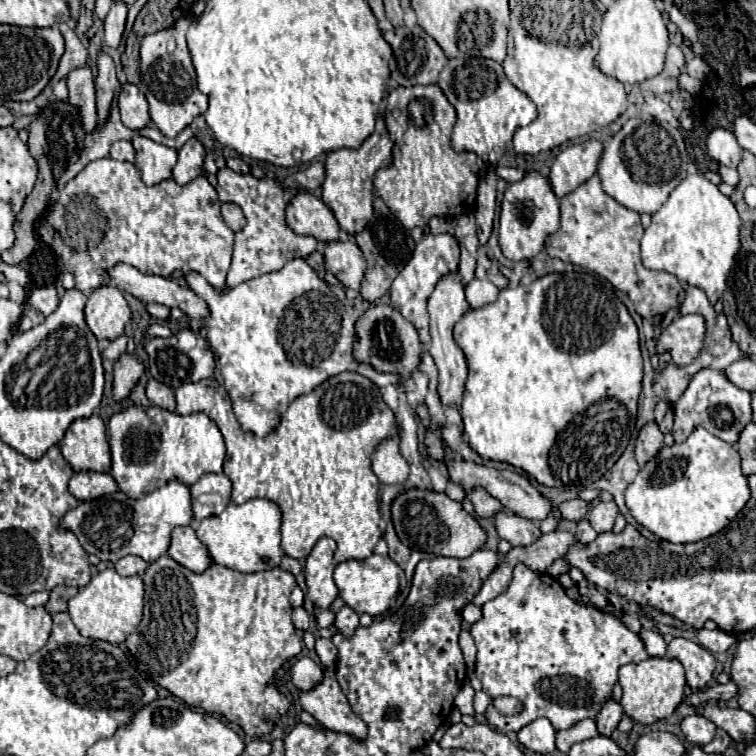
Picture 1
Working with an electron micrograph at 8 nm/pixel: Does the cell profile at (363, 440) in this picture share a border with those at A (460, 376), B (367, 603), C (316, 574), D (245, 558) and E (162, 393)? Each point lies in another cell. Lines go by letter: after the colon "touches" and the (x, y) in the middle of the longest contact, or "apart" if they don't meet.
A: apart
B: touches (354, 559)
C: touches (317, 541)
D: touches (279, 514)
E: touches (174, 399)

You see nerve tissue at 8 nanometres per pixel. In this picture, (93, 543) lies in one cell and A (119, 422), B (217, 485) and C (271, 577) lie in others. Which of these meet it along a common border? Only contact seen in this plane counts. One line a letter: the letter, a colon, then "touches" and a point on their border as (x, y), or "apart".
A: touches (153, 490)
B: touches (190, 504)
C: touches (156, 558)

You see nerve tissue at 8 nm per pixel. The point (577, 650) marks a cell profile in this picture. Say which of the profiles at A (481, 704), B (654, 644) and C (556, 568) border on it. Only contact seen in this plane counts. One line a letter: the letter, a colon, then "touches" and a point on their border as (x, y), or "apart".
A: touches (487, 693)
B: touches (643, 644)
C: touches (551, 576)

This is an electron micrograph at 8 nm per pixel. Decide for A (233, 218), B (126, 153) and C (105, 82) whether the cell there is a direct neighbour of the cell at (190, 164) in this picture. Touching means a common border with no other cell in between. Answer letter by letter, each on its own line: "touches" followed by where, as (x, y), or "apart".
A: apart
B: apart
C: apart

